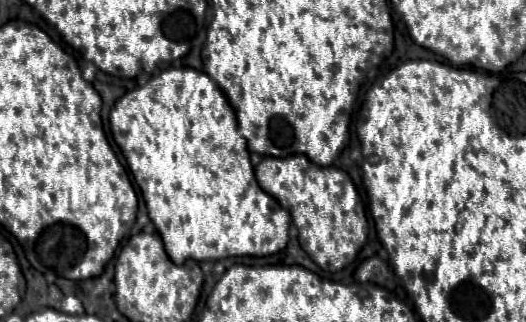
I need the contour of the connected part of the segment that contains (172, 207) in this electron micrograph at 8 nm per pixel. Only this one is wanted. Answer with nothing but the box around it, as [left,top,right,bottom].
[110,68,290,264]

